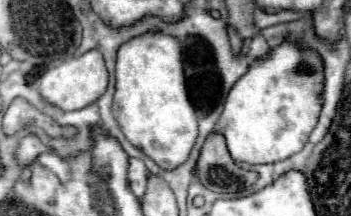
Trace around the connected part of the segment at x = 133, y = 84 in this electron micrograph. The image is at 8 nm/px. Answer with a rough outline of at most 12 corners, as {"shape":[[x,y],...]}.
{"shape":[[180,43],[118,49],[112,111],[162,169],[188,159],[198,115]]}

